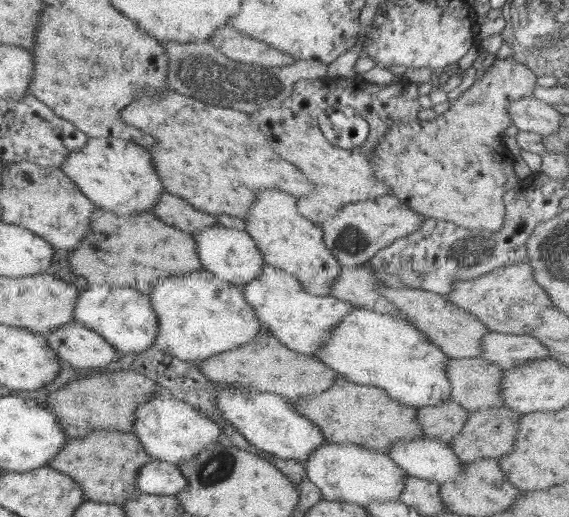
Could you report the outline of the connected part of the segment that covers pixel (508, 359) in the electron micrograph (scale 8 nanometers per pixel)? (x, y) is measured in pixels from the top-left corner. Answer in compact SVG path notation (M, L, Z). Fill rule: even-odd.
M487 332L481 339L482 354L479 357L487 359L503 369L515 368L536 358L551 356L550 352L537 338L533 336L515 336L515 334L499 334Z

